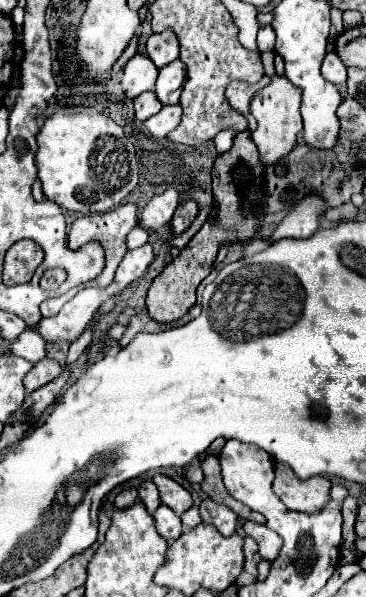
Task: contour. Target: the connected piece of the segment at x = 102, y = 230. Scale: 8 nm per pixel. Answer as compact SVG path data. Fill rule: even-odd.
M125 203L125 205L119 205L107 213L97 213L97 215L91 215L91 217L81 217L77 221L73 221L71 225L71 231L69 231L69 247L71 249L79 249L83 243L87 241L99 241L105 249L105 259L107 259L107 265L105 265L102 273L95 279L91 280L90 283L95 284L93 287L97 289L105 289L111 281L113 281L113 275L127 251L127 245L125 245L125 237L127 233L131 231L131 227L137 225L137 205L133 203Z

